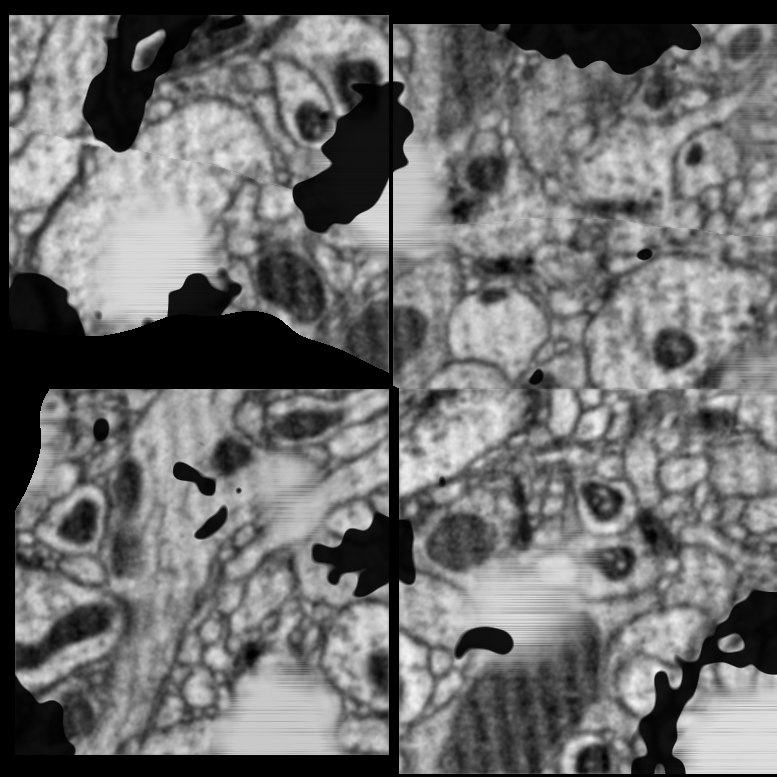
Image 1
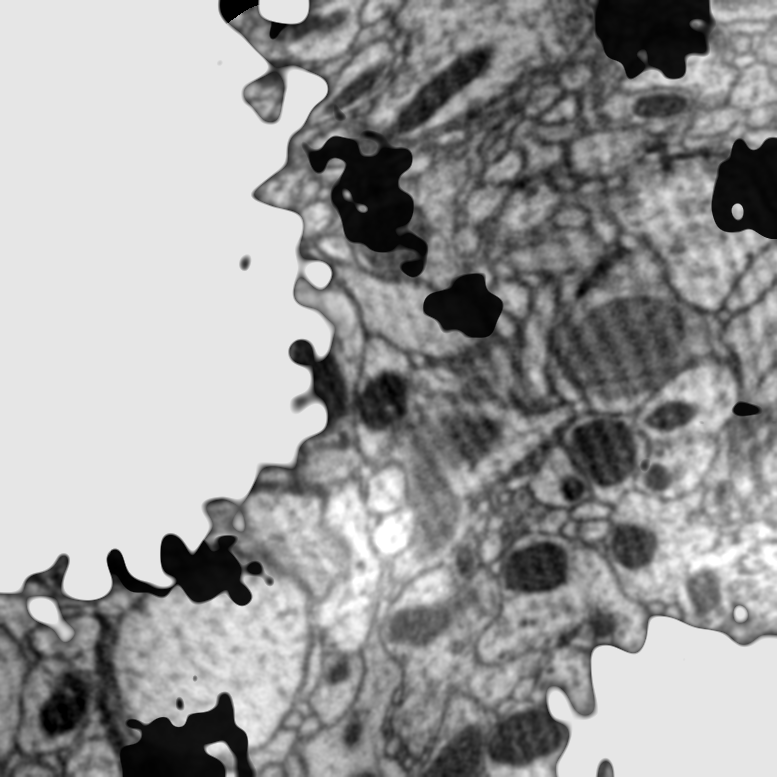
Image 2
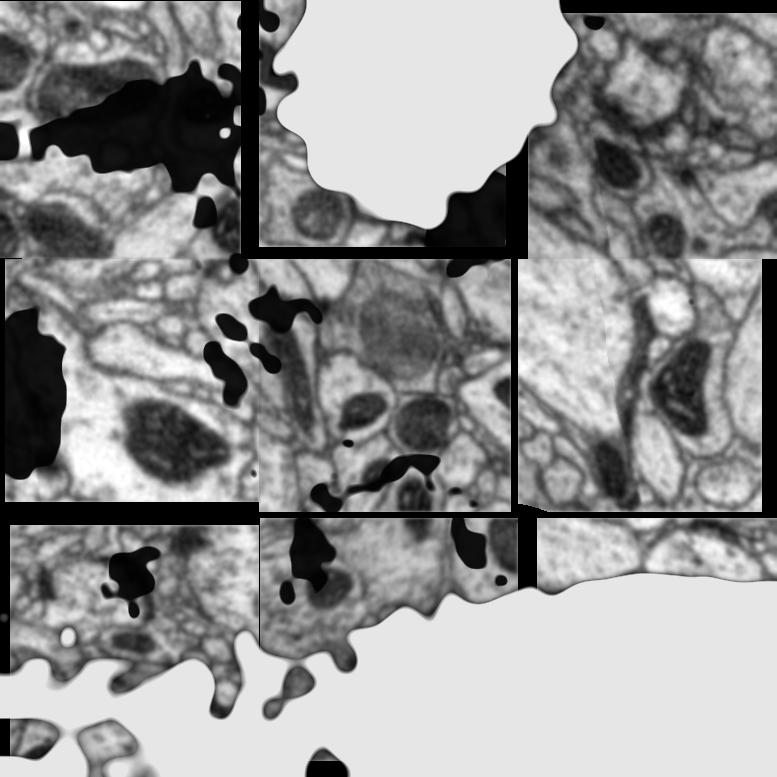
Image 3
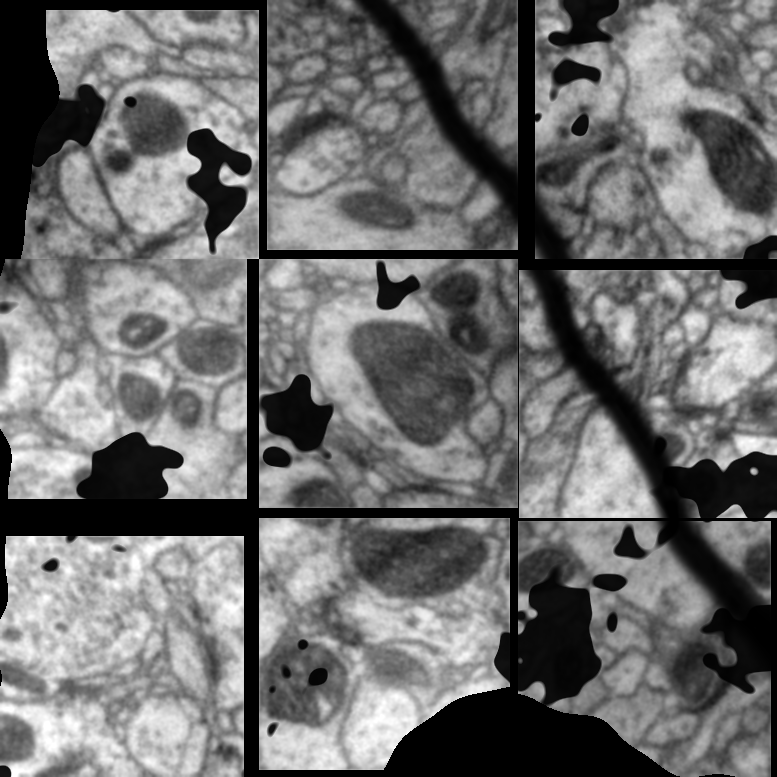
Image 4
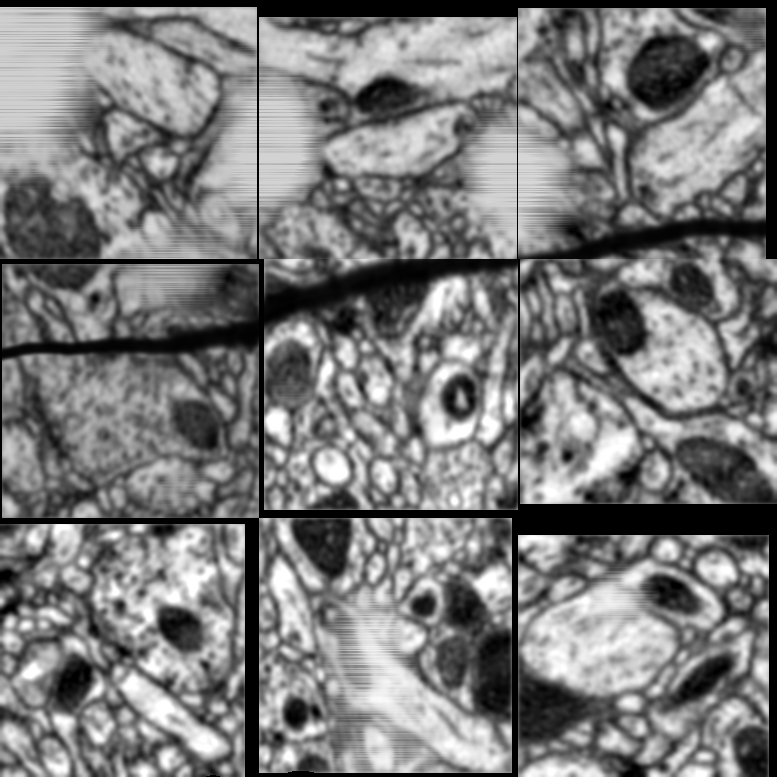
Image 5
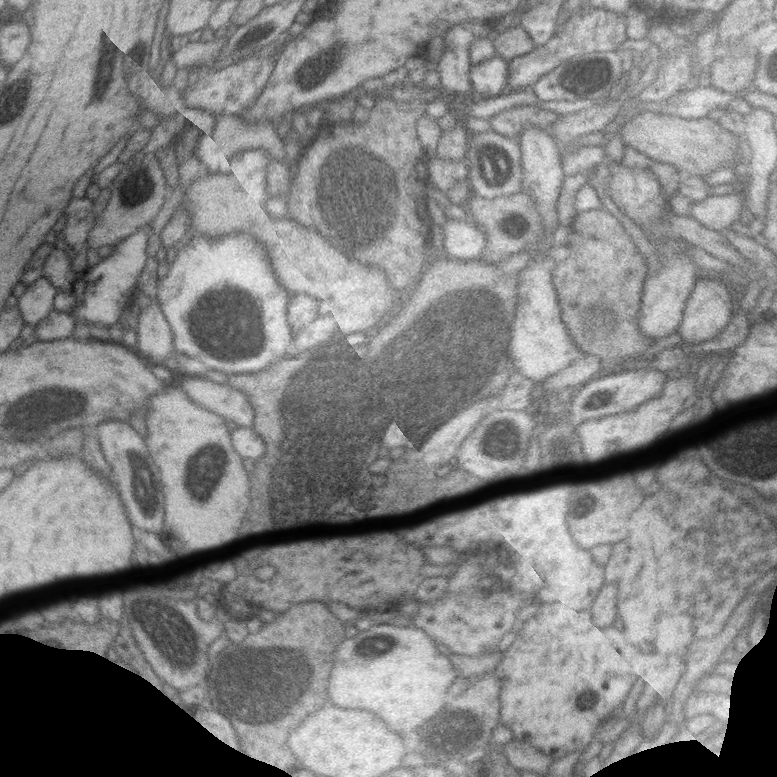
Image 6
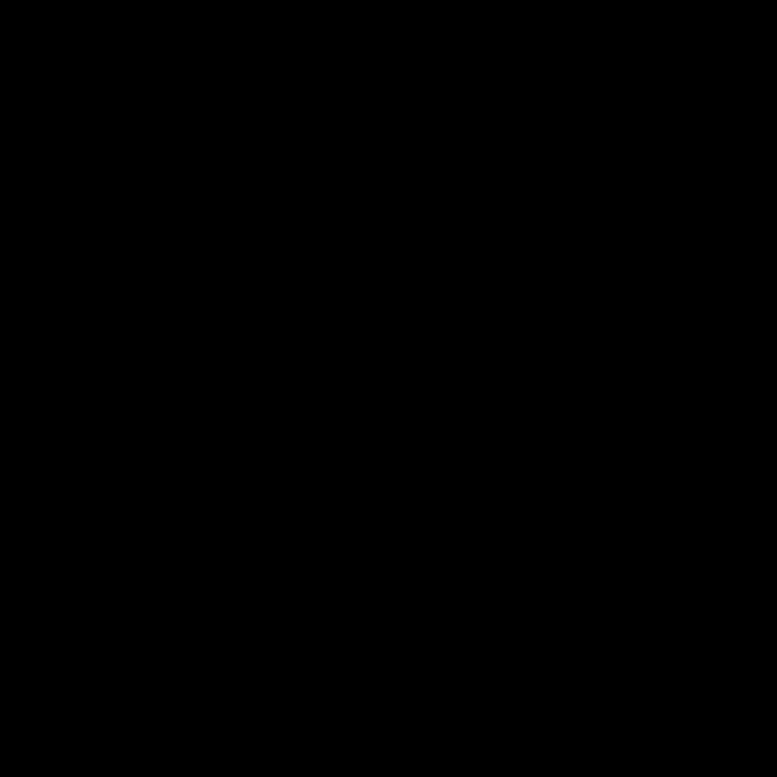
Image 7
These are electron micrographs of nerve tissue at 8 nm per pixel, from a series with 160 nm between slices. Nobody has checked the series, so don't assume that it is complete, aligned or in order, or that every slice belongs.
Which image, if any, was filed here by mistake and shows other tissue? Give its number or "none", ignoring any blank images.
5

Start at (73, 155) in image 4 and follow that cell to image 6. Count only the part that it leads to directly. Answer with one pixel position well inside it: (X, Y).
(708, 310)

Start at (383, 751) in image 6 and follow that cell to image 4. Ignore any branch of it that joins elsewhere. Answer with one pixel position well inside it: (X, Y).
(382, 729)

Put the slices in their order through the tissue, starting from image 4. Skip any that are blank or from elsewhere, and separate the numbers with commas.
4, 3, 2, 6, 1

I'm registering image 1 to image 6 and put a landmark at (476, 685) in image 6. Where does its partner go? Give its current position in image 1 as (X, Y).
(570, 347)

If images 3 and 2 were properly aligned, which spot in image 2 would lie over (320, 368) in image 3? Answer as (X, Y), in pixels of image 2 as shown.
(732, 362)

